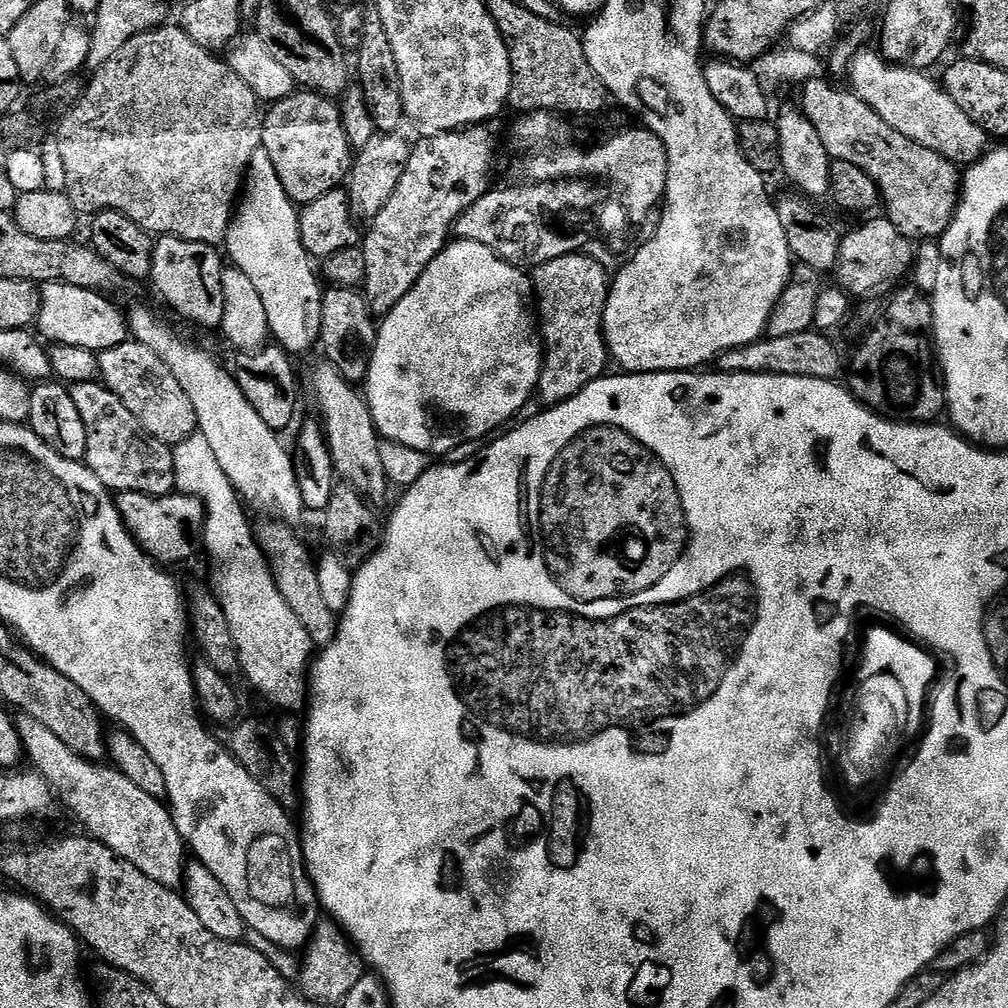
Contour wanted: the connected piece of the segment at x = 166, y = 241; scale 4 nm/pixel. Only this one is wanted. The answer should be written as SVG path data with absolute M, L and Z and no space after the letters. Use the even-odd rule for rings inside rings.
M161 236L156 240L151 279L156 280L157 290L174 309L200 328L219 329L226 318L226 267L225 257L222 252L220 257L220 252L219 247L173 236Z

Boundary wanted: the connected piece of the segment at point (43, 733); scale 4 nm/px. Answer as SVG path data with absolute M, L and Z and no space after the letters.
M21 715L16 720L16 728L20 732L20 737L24 743L24 750L29 761L33 760L35 767L43 775L48 777L49 784L57 793L64 792L64 796L69 800L74 811L80 815L80 820L85 824L87 835L93 840L100 840L114 854L126 858L142 874L154 878L154 882L164 884L168 888L179 889L186 876L186 861L184 862L184 846L186 850L186 840L182 835L177 817L170 811L169 805L165 801L154 798L142 790L142 786L134 786L126 774L122 774L115 766L103 768L105 765L100 762L85 760L83 756L77 756L76 752L62 740L54 730L48 730L42 726L32 716Z

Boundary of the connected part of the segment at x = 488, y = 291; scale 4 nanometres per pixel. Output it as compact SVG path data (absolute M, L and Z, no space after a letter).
M457 239L449 243L444 253L433 262L428 271L424 273L424 277L412 288L411 294L383 317L376 342L376 353L368 368L366 399L372 408L372 417L376 419L376 429L385 441L401 444L410 450L431 454L433 457L434 455L444 456L447 452L462 447L463 444L472 444L475 440L490 435L491 432L499 433L501 431L499 428L507 420L514 419L531 402L532 396L534 400L540 386L540 378L546 371L546 348L542 343L541 333L537 329L536 332L532 329L532 316L528 313L528 299L533 299L534 284L529 277L527 280L524 276L527 275L521 269L505 262L498 254L494 254L494 250L473 240Z

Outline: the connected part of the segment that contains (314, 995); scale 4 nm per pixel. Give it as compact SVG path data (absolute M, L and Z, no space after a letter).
M322 918L316 924L309 950L306 960L303 959L298 979L301 993L318 1006L324 1004L336 1006L347 999L349 1001L356 991L358 982L366 978L364 972L366 960L361 951L343 932L343 929L328 918Z

